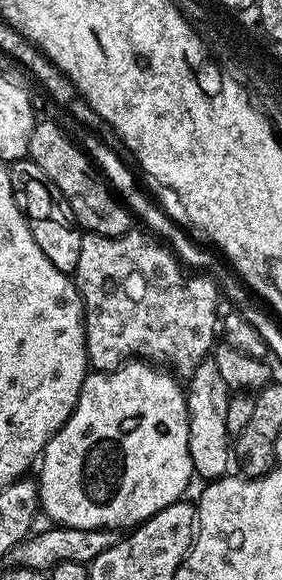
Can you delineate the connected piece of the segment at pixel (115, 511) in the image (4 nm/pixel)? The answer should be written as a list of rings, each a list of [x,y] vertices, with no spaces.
[[[130,361],[117,368],[116,371],[104,373],[90,373],[85,376],[83,389],[79,393],[79,401],[71,413],[71,417],[51,437],[51,441],[41,452],[39,468],[39,507],[44,514],[51,516],[54,524],[62,527],[74,527],[75,529],[132,529],[139,523],[146,523],[151,516],[167,509],[167,505],[178,502],[181,495],[189,487],[189,482],[195,479],[191,453],[189,452],[189,406],[185,400],[186,392],[176,383],[168,370],[158,369],[149,361]]]

